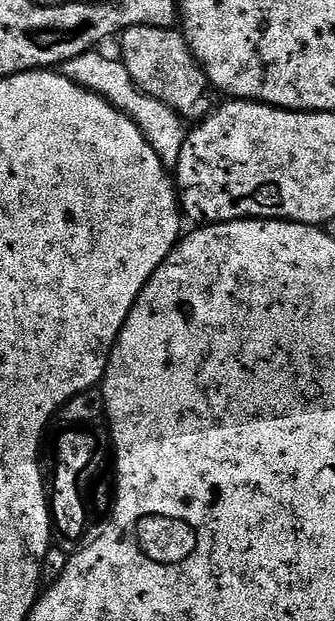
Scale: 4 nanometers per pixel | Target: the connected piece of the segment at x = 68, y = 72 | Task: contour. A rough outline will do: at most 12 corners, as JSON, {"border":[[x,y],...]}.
{"border":[[89,50],[60,75],[130,115],[161,157],[175,159],[186,128],[140,92],[120,59]]}

